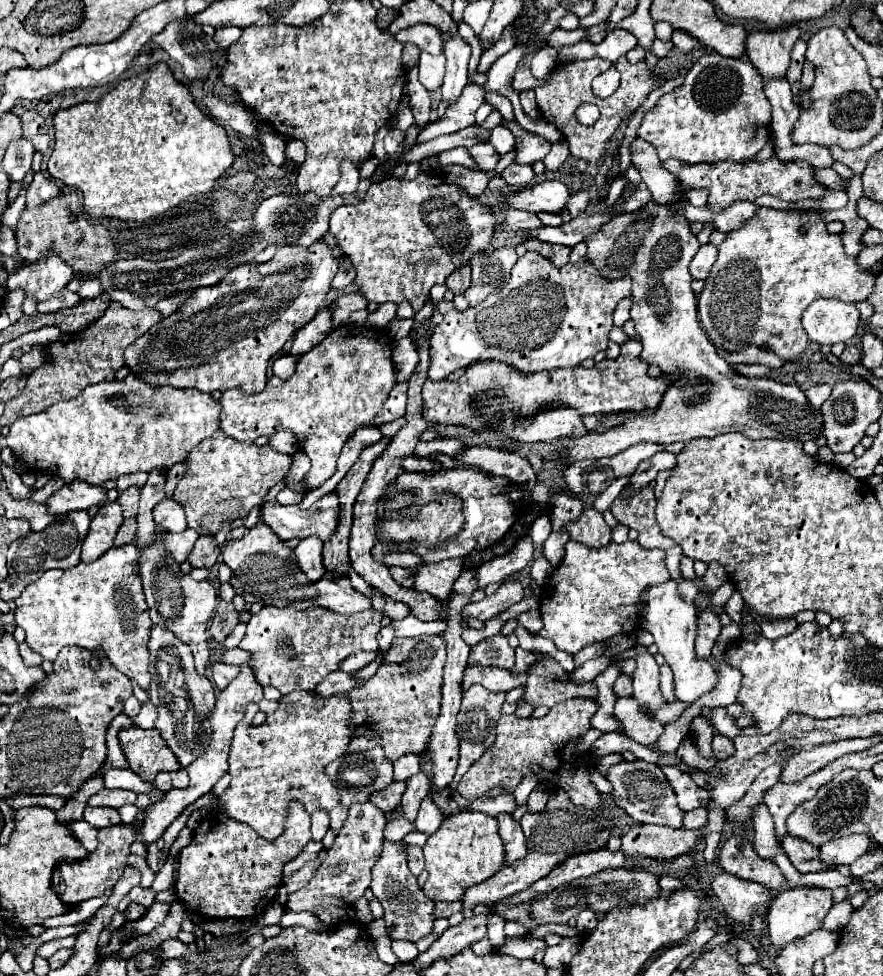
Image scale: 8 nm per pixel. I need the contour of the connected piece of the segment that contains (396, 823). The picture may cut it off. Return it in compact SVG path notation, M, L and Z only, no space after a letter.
M397 817L397 819L387 821L387 827L383 827L383 835L385 835L385 841L399 843L399 841L401 841L407 833L411 833L413 829L415 829L415 827L413 827L409 821Z

